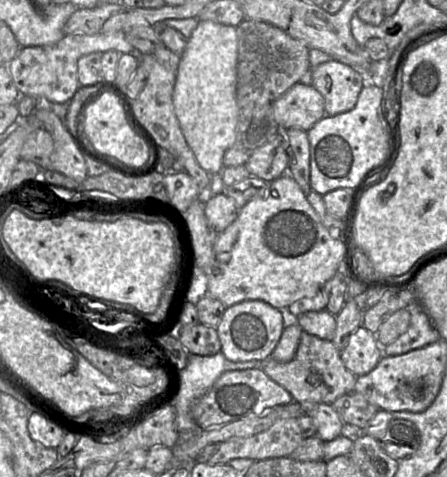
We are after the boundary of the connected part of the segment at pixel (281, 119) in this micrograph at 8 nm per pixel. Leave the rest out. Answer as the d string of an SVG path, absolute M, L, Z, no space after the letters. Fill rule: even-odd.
M300 82L296 83L281 97L275 100L272 110L274 118L281 130L300 128L308 131L326 115L323 96L312 85L304 85Z

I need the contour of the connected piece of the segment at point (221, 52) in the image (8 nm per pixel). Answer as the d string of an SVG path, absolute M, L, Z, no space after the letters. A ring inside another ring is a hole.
M200 20L176 71L174 113L197 162L209 175L222 171L223 156L236 140L238 39L236 27Z

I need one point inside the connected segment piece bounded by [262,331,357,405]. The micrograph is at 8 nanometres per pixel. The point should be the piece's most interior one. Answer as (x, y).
(316, 375)

